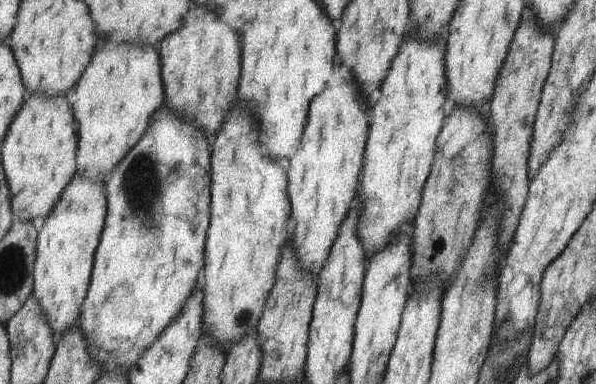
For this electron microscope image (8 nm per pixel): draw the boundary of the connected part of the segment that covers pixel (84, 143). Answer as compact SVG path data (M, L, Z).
M108 39L106 45L94 53L94 59L86 69L86 75L82 75L82 79L78 81L78 87L70 91L68 99L78 119L78 135L80 135L78 171L86 173L90 179L98 179L100 183L110 181L112 174L126 157L126 153L146 133L148 125L153 121L154 113L166 103L165 83L162 81L162 59L156 47L140 45L140 43L116 43Z

